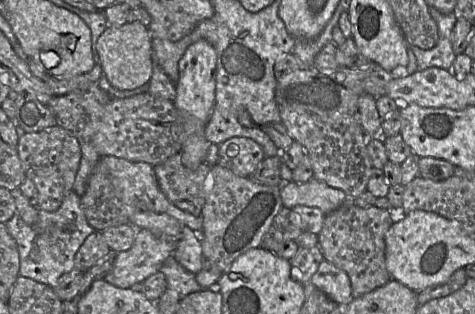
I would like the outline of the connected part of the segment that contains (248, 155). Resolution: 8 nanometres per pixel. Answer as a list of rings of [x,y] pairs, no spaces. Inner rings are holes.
[[[233,137],[219,145],[217,164],[238,176],[251,177],[264,158],[264,151],[257,142]]]

